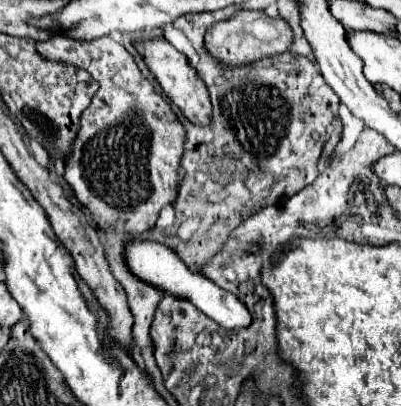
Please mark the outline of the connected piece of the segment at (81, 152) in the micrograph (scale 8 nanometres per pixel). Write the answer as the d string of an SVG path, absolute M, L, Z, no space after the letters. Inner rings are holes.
M51 37L37 43L37 53L41 53L47 61L63 61L77 69L85 69L99 83L99 91L93 95L91 105L79 119L81 129L75 137L75 145L71 145L71 157L67 157L67 165L63 167L63 179L71 185L81 205L101 229L117 233L143 233L153 229L161 209L175 203L179 193L177 185L185 145L185 127L171 111L171 105L153 91L153 85L141 75L125 47L109 37L89 43L77 43L67 37Z

